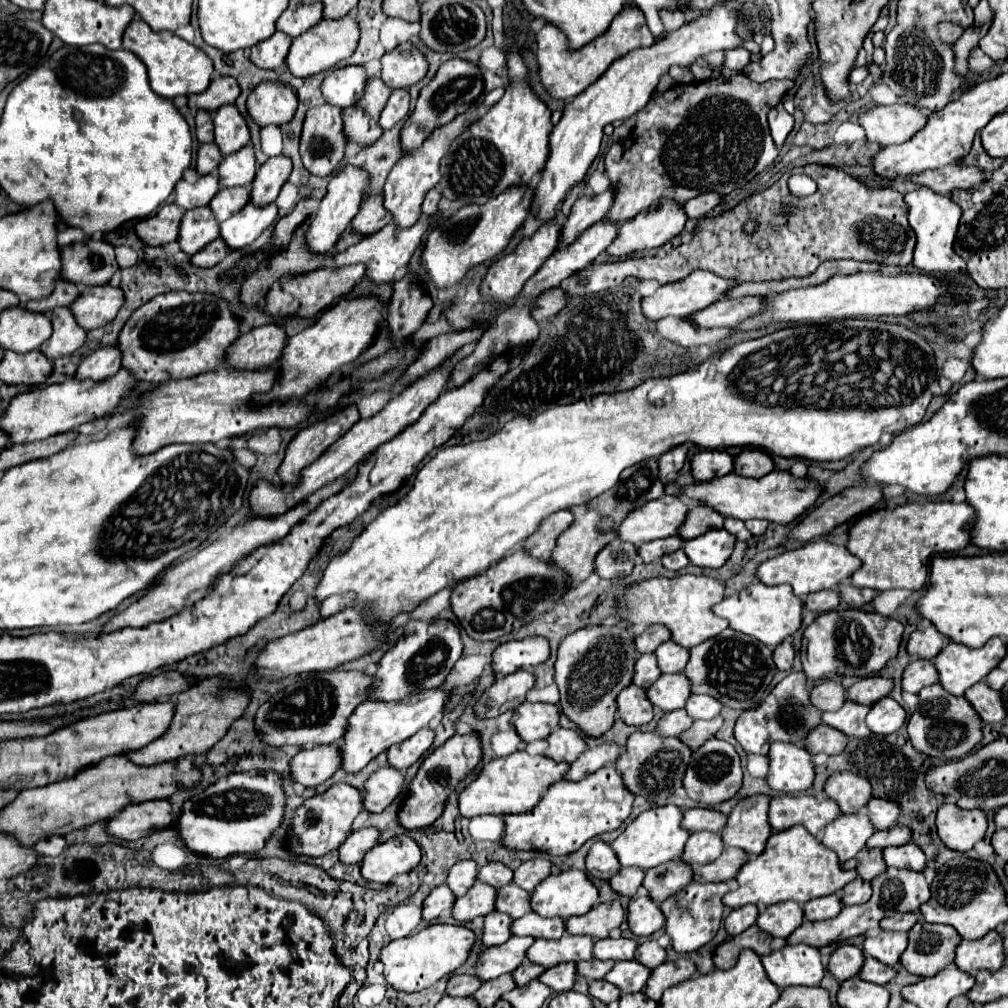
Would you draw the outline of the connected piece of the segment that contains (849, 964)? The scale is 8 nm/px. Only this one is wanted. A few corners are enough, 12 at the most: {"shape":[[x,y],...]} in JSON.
{"shape":[[840,945],[828,961],[836,981],[856,977],[864,955],[854,945]]}

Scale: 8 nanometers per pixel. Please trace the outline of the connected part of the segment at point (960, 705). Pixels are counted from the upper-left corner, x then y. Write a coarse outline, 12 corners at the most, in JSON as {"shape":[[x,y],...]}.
{"shape":[[922,689],[908,737],[928,757],[962,759],[982,741],[966,697]]}

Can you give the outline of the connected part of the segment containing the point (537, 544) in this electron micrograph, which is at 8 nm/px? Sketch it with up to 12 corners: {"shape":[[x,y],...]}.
{"shape":[[556,511],[526,539],[522,549],[546,559],[574,515]]}

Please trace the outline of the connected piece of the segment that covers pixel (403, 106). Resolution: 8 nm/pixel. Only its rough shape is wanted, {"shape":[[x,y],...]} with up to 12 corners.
{"shape":[[408,89],[392,91],[380,127],[392,129],[408,115]]}

